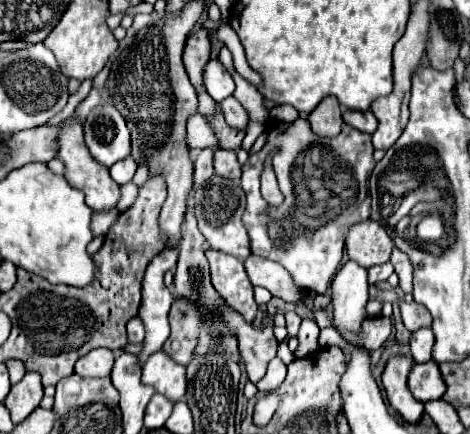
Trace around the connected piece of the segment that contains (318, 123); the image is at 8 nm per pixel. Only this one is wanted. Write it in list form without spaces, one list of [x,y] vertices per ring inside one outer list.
[[[327,96],[321,100],[321,104],[309,114],[309,124],[315,134],[321,136],[337,136],[341,132],[343,120],[341,120],[341,104],[335,96]]]

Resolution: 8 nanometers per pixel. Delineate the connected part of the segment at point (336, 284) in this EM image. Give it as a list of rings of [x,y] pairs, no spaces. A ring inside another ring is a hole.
[[[347,260],[331,284],[333,320],[337,330],[359,330],[361,322],[367,318],[367,288],[367,270],[357,266],[353,260]]]

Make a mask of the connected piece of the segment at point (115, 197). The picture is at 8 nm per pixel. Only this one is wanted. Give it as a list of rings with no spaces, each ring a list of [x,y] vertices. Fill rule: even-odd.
[[[71,120],[59,134],[59,158],[65,162],[65,178],[71,186],[81,188],[85,192],[85,202],[89,208],[97,212],[109,212],[117,206],[121,198],[121,186],[109,176],[109,168],[97,164],[93,156],[89,156],[89,148],[85,148],[83,140],[83,126],[77,120]]]

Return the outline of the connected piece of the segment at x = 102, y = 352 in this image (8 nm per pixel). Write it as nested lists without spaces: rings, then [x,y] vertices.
[[[97,348],[97,350],[85,354],[81,360],[77,360],[75,372],[83,378],[109,376],[111,368],[113,368],[113,360],[115,360],[115,352],[111,352],[109,348]]]

